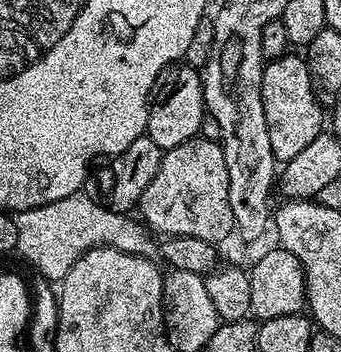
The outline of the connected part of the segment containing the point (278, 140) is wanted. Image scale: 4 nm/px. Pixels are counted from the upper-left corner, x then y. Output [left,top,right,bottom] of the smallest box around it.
[262,53,324,163]

